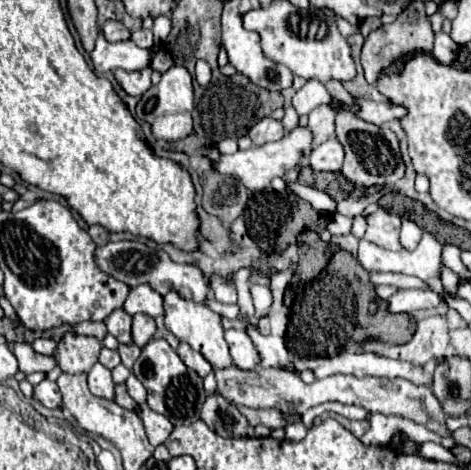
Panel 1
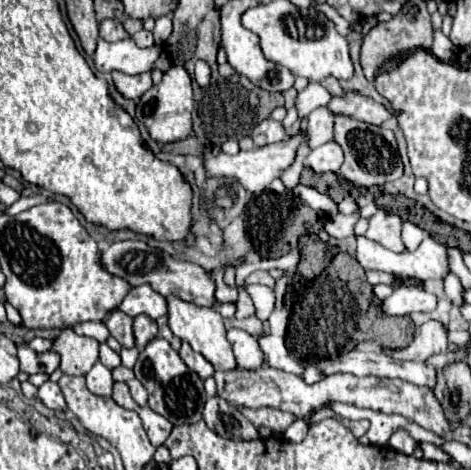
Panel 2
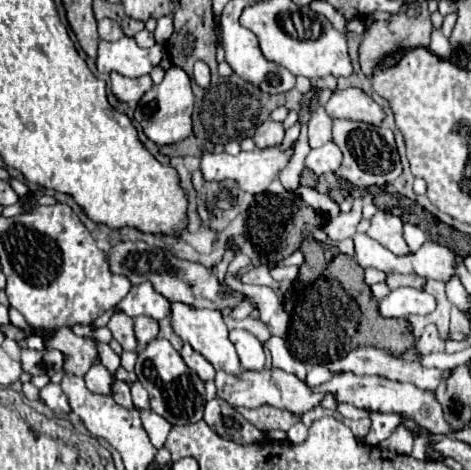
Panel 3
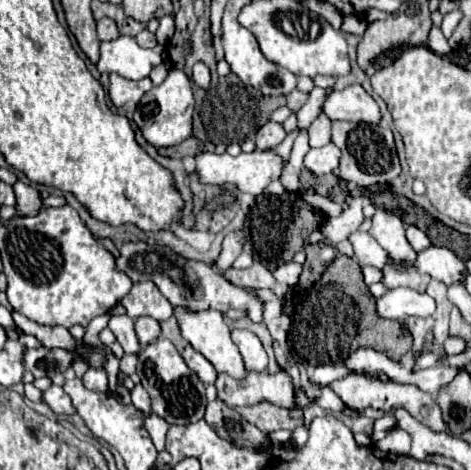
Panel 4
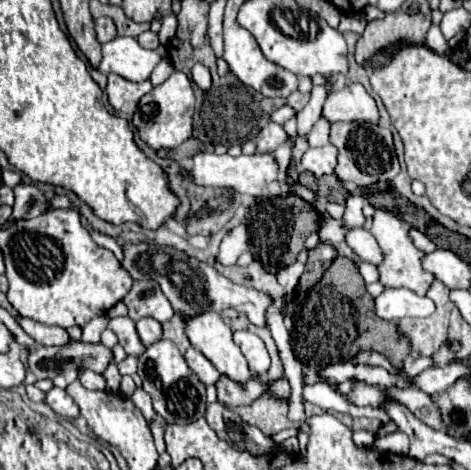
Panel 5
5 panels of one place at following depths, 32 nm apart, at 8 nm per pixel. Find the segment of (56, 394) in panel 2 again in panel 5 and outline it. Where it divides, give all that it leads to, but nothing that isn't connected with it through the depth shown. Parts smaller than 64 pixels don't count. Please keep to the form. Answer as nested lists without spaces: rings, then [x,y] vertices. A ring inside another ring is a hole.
[[[52,388],[52,390],[48,392],[46,404],[48,404],[58,416],[64,416],[64,418],[76,418],[76,416],[80,416],[78,404],[72,400],[72,396],[70,396],[66,390]]]

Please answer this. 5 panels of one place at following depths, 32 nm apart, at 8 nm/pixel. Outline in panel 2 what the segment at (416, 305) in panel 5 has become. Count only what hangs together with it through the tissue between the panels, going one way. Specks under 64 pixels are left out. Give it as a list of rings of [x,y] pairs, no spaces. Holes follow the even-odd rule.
[[[400,286],[382,300],[382,312],[386,316],[410,316],[414,312],[432,312],[434,308],[436,296],[416,286]]]

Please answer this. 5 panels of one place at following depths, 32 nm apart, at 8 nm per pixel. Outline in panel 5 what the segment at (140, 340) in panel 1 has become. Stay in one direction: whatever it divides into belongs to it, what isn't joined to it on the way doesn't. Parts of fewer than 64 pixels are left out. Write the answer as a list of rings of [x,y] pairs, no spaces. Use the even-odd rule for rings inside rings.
[[[152,318],[138,320],[136,322],[136,330],[138,330],[138,336],[140,336],[140,340],[142,340],[142,344],[146,348],[162,338],[162,326],[160,326],[160,322],[156,322]]]

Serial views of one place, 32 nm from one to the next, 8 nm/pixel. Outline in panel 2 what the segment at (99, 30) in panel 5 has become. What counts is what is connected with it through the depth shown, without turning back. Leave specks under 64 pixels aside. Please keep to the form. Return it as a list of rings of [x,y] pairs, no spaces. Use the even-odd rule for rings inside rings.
[[[102,20],[100,22],[100,38],[104,38],[106,42],[116,42],[126,38],[126,30],[118,20]]]

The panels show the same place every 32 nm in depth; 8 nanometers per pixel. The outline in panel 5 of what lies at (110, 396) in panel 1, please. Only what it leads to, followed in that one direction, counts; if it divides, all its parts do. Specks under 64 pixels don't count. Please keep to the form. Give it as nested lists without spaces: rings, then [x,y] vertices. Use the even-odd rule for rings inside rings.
[[[84,370],[84,372],[78,376],[78,380],[80,380],[80,384],[82,384],[84,388],[88,388],[88,390],[104,390],[104,386],[106,386],[106,380],[104,380],[102,374],[88,372],[88,370]]]

